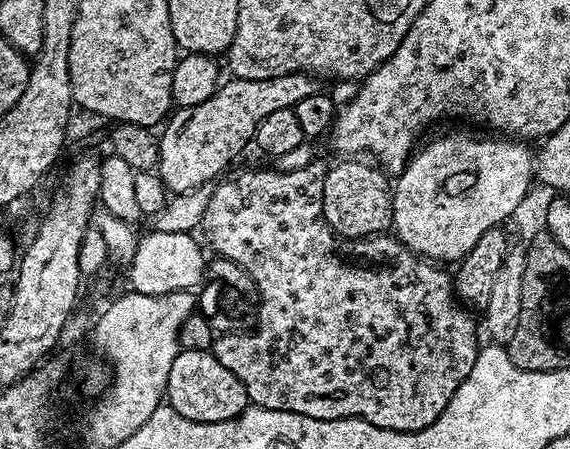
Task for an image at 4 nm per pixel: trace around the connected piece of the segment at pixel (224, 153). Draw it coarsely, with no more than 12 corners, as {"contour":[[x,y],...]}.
{"contour":[[312,74],[237,77],[158,134],[168,194],[222,178],[261,119],[317,91]]}

